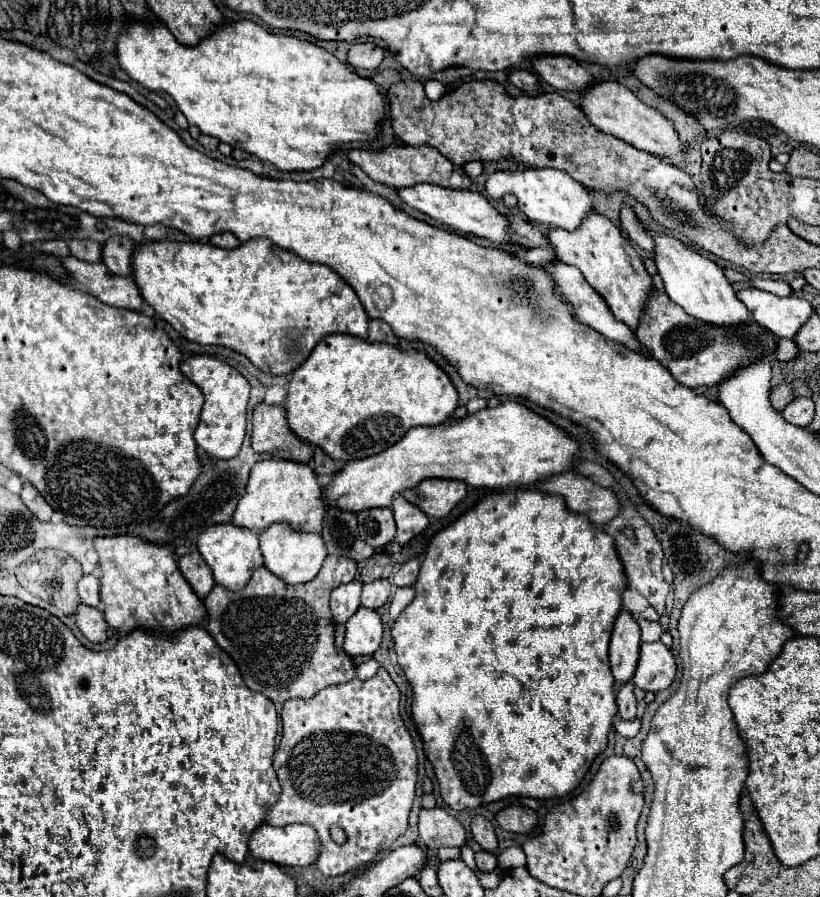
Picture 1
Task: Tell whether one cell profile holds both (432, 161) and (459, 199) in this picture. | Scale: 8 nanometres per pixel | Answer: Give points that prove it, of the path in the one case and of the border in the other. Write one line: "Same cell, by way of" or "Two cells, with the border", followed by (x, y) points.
Two cells, with the border (399, 189), (425, 183), (451, 189), (473, 188)

